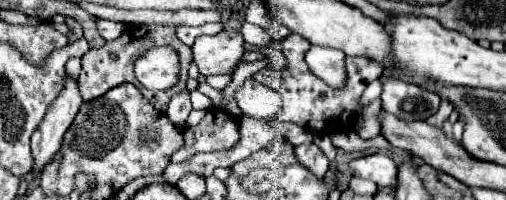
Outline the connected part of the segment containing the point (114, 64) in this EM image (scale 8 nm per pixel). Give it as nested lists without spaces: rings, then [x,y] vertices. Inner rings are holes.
[[[143,25],[141,29],[137,27],[129,27],[123,37],[115,39],[115,41],[107,41],[107,45],[103,45],[103,49],[89,49],[83,57],[81,57],[81,75],[79,75],[79,91],[81,91],[81,97],[83,97],[83,103],[89,103],[101,95],[105,95],[111,87],[117,87],[121,83],[133,83],[141,93],[143,97],[155,107],[159,109],[161,113],[167,111],[167,105],[169,105],[169,99],[179,93],[183,87],[185,87],[185,81],[187,81],[187,67],[189,63],[193,61],[193,55],[191,55],[191,49],[187,45],[183,45],[177,37],[175,37],[175,27],[161,27],[161,25]],[[153,47],[171,47],[177,51],[179,55],[179,63],[181,63],[181,73],[179,73],[179,81],[167,89],[167,91],[149,91],[145,89],[135,73],[133,73],[133,67],[135,67],[135,61],[139,57],[143,57],[149,49]]]

